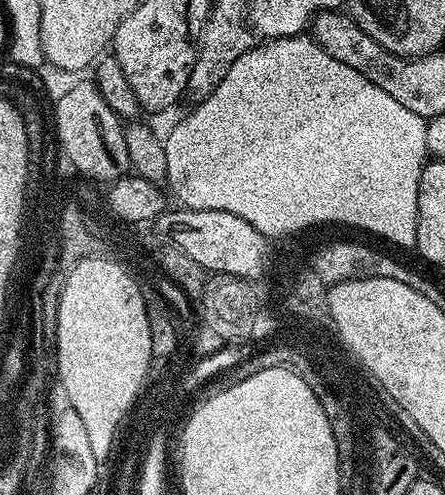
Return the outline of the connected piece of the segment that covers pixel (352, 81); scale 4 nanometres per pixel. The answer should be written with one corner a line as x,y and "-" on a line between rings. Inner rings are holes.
308,35
283,37
268,41
248,52
243,53
226,71
226,79
218,83
218,87
205,101
195,106
192,114
185,116
170,134
170,139
163,143
166,155
166,185
176,192
176,197
185,209
213,209
214,211
230,211
230,215
238,215
250,223
265,238
288,237
291,233
300,233
311,225
328,225
333,221
336,225
353,225
356,229
365,229
392,245
401,245
411,250
416,243
416,226
400,225
400,217
409,216
410,203
415,202
418,191
418,179
422,175
422,167
429,156
426,147
425,118
414,115
414,111
406,111
398,99
386,95
382,87
370,83
354,67
346,67
338,59
326,55
326,51

